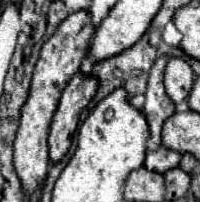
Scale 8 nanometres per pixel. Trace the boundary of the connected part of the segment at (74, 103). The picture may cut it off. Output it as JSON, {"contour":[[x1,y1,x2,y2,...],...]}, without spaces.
{"contour":[[78,71,66,85,66,89,60,97,60,105,58,105,52,125,50,125,48,147,50,147,52,163,58,163,70,149,72,133,76,131,78,121,80,121,80,111,90,103,90,99,96,95,96,91,98,91,98,79,94,75,86,75,82,71]]}

